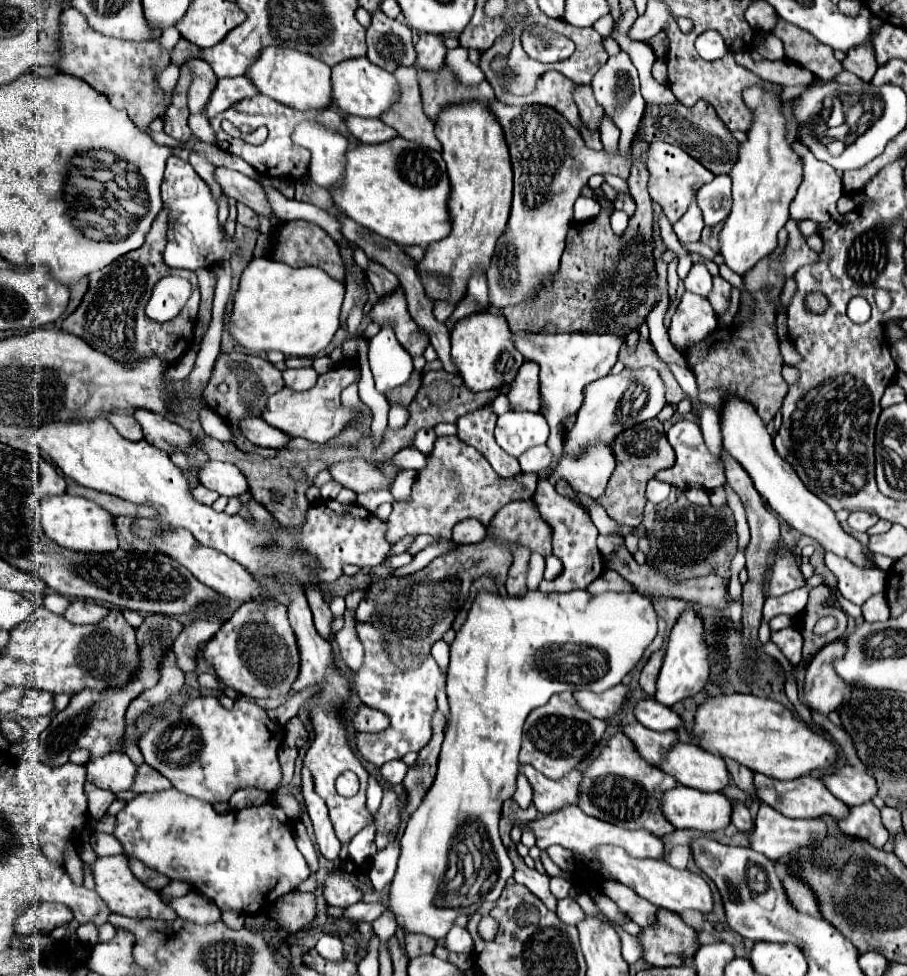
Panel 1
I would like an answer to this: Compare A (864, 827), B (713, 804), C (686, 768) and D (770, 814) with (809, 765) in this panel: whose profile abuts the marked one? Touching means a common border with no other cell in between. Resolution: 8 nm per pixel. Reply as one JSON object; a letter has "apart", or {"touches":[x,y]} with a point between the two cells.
{"A":"apart","B":"apart","C":{"touches":[711,752]},"D":"apart"}

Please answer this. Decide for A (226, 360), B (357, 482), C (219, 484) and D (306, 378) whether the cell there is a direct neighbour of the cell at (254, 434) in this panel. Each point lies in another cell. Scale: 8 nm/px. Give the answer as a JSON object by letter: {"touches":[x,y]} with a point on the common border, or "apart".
{"A":{"touches":[241,431]},"B":"apart","C":"apart","D":"apart"}

